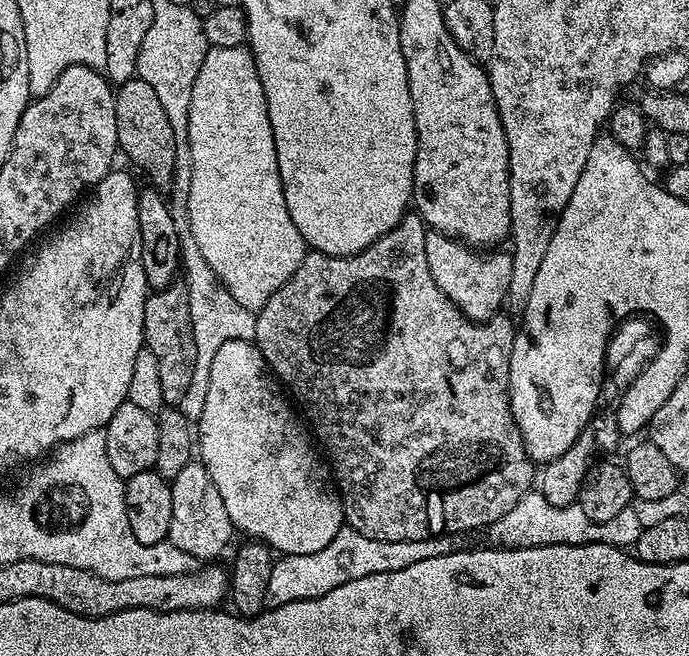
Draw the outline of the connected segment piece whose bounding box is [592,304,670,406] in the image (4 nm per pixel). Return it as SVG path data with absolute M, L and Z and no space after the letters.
M634 304L624 316L616 316L612 320L612 328L608 328L608 336L604 336L604 348L600 348L600 372L596 372L596 396L592 400L598 406L619 404L628 400L628 392L640 384L640 379L656 360L660 360L660 352L668 348L668 324L656 316L656 312L648 312L648 308L638 308Z

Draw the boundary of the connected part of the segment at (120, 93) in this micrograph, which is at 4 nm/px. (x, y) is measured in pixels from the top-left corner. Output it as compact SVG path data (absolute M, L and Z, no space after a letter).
M139 78L127 80L115 89L114 122L118 122L118 148L148 175L152 186L168 186L174 178L174 131L154 94L154 87Z

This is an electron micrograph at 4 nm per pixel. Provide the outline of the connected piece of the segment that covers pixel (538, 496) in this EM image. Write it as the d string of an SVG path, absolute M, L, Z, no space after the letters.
M530 490L514 502L514 507L498 522L489 524L486 529L487 543L498 548L537 548L551 544L609 544L615 548L631 549L644 527L634 514L631 506L623 508L607 522L594 522L582 510L580 503L566 506L553 506L539 490Z

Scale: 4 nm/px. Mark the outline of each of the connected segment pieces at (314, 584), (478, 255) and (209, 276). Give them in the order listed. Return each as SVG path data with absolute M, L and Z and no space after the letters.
M345 526L338 530L330 546L314 554L281 555L272 565L270 582L266 586L264 607L265 609L277 608L286 606L286 602L318 598L322 594L330 594L330 590L336 589L337 586L342 586L346 582L354 582L354 578L366 578L366 574L397 572L406 566L414 566L414 562L422 562L426 558L455 552L458 544L452 540L455 539L445 534L418 542L382 542L366 538L366 534L358 534L358 530Z
M425 231L426 266L430 266L430 278L434 278L434 286L442 290L454 302L454 306L468 320L483 322L497 315L505 307L505 296L510 287L512 254L508 250L477 250L461 241L453 240L451 236Z
M176 200L174 230L178 230L180 239L182 283L190 302L190 322L194 330L194 346L198 346L198 362L194 370L194 378L189 388L186 389L186 394L182 394L182 402L178 407L187 420L196 422L200 419L203 407L206 406L208 375L210 374L210 362L214 362L214 354L218 354L220 347L231 340L255 341L256 317L250 310L246 310L246 306L241 306L234 299L234 294L230 294L230 290L222 286L218 274L214 274L206 258L202 258L202 250L198 250L198 242L194 242L194 234L190 230L190 220L184 220L184 200Z

